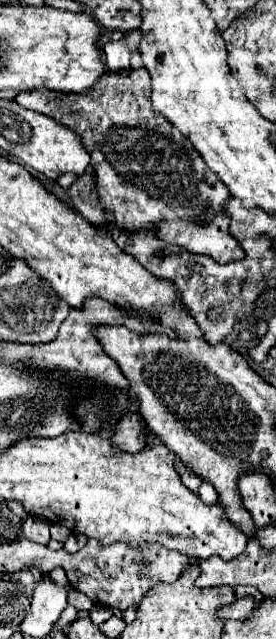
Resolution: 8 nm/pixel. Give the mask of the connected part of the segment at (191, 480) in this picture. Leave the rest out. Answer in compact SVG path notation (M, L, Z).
M175 459L175 471L181 475L181 479L183 479L183 483L185 483L185 487L189 487L191 491L195 491L197 493L197 489L199 489L199 485L201 485L201 477L195 473L195 471L191 471L181 459Z

